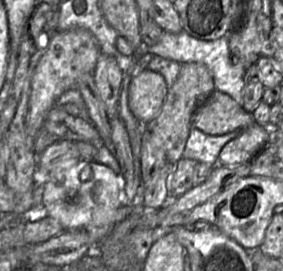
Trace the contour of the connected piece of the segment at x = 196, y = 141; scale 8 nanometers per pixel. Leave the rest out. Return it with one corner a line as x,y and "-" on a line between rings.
191,127
183,157
205,163
211,167
218,164
219,154
225,144
239,136
241,131
224,135
208,135
195,127

